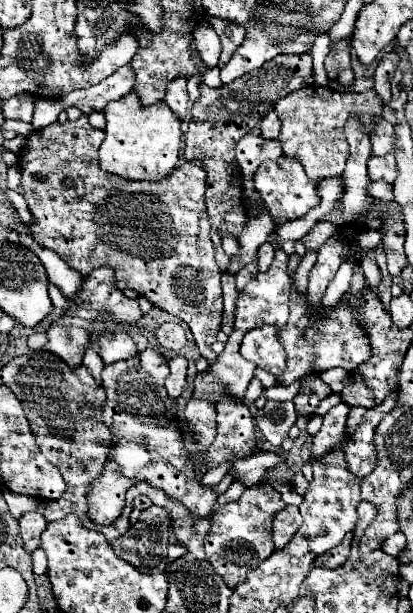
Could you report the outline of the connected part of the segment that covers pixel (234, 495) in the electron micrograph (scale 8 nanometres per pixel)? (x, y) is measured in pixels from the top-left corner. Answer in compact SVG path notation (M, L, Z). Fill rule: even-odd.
M233 482L233 484L229 486L229 490L227 490L225 494L221 494L221 496L219 496L219 500L217 500L217 508L219 508L219 506L223 506L223 504L227 504L227 502L231 502L231 500L237 500L237 498L243 494L243 490L245 490L245 486L243 486L243 484Z

